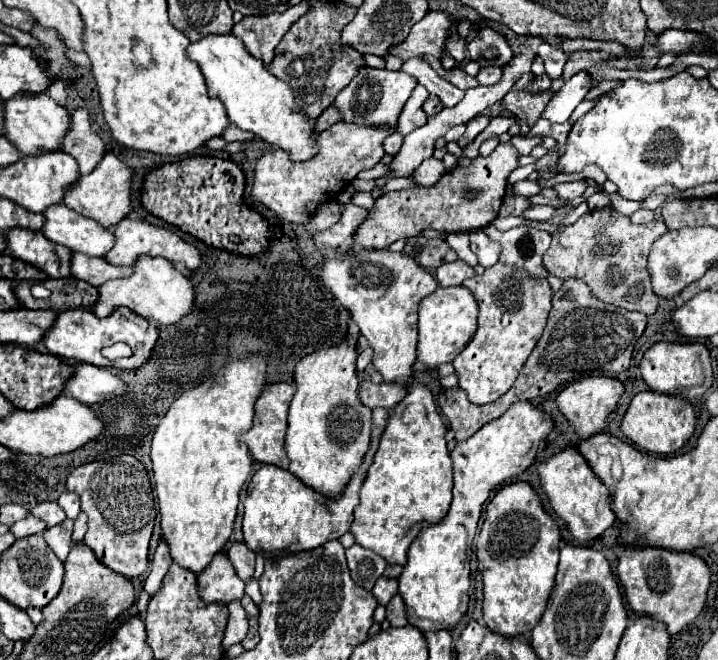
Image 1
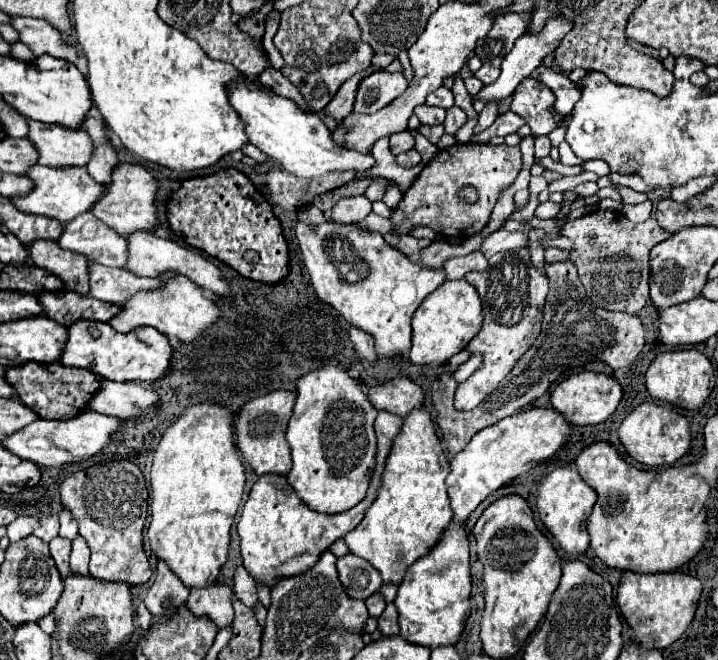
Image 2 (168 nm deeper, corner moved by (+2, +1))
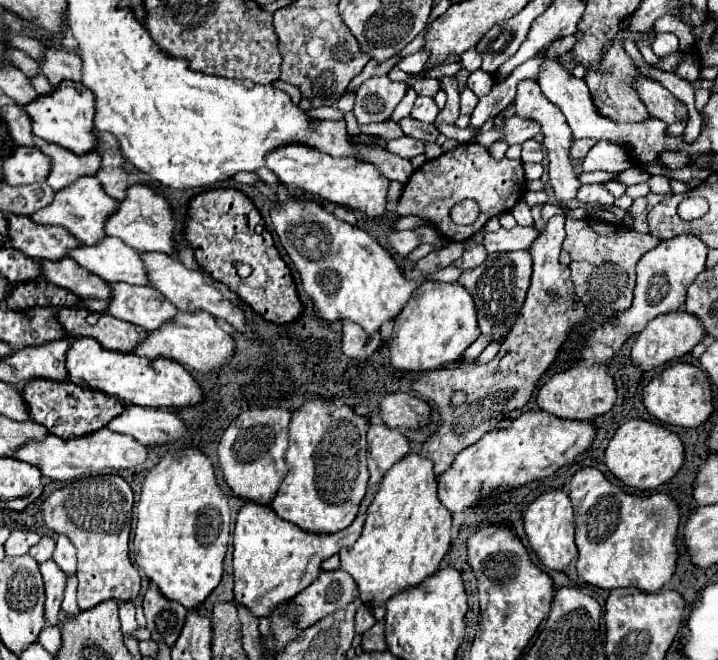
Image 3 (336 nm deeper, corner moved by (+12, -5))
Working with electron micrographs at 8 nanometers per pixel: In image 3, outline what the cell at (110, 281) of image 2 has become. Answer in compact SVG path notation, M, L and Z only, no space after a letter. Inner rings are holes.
M124 282L108 286L110 302L106 312L110 316L132 322L146 330L154 330L176 314L176 308L152 286L134 286Z

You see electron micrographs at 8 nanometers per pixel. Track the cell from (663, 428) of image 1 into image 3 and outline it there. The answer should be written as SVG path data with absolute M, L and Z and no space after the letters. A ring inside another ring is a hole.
M628 420L612 436L604 460L608 470L626 486L638 490L656 490L680 470L684 462L684 446L680 438L662 424L648 420Z

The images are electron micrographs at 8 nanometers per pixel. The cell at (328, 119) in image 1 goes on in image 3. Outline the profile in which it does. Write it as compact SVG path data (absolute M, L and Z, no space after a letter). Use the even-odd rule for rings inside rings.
M400 56L390 58L390 60L386 60L386 62L374 62L374 60L370 60L370 62L364 66L364 70L352 80L352 84L348 84L348 92L356 92L356 90L360 88L360 84L364 84L364 80L368 80L368 78L372 78L372 76L384 76L384 74L388 74L388 70L390 70L398 60L400 60Z

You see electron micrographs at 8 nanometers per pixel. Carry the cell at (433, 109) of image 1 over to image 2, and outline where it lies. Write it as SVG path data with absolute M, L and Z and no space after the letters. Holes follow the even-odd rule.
M422 104L422 106L418 106L418 108L414 110L414 114L416 114L418 120L420 120L420 124L428 124L428 126L442 124L442 122L444 122L444 112L446 112L446 110L442 110L442 108L426 106L426 104Z

